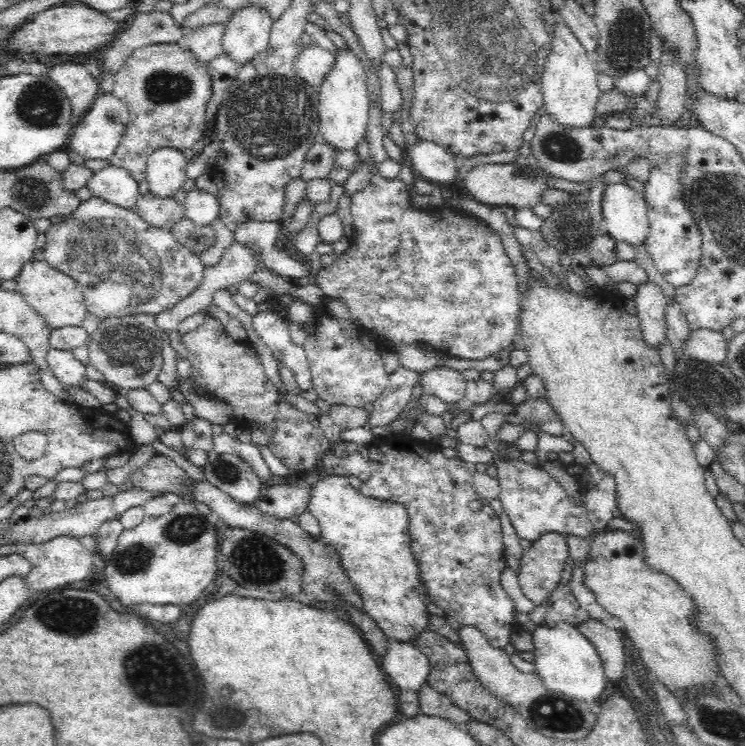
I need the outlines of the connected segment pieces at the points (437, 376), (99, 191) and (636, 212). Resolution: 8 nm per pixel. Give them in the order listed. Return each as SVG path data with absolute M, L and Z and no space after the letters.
M445 366L434 367L418 373L418 382L422 390L421 398L434 396L442 402L458 403L466 396L467 380L462 372Z
M110 164L90 177L87 187L94 197L106 199L122 208L135 209L141 194L138 181L125 168Z
M627 183L607 184L602 193L601 213L605 233L634 247L648 235L647 204Z

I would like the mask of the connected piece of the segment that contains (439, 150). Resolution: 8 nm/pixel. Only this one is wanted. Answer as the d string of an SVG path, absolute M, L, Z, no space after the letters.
M418 141L408 145L405 158L422 179L436 182L452 182L457 175L454 155L432 141Z

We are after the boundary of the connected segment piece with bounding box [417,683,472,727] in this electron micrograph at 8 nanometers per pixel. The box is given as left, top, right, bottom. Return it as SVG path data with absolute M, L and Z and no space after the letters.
M426 683L418 688L418 708L423 715L442 717L463 726L470 716L462 708L452 703L450 697L436 692Z

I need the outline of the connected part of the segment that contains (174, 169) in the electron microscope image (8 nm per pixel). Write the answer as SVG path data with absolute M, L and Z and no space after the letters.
M174 148L156 149L147 158L149 192L157 198L174 196L186 180L187 159L182 151Z

